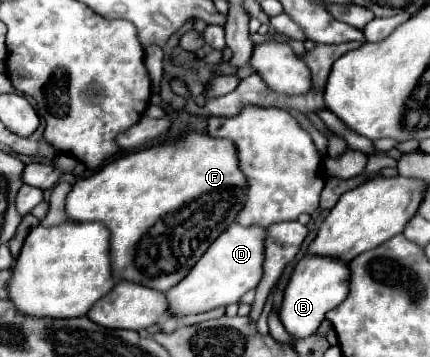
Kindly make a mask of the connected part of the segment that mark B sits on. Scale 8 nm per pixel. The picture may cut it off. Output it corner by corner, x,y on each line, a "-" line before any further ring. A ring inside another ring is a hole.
307,254
295,268
283,296
281,322
293,338
305,338
317,332
325,314
345,300
349,294
349,262
331,256

